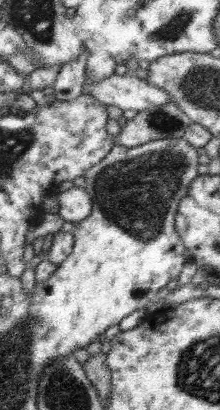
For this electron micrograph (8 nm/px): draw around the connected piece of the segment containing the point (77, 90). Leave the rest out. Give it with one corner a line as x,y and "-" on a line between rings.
84,48
84,52
75,60
61,67
53,86
57,101
73,101
84,94
83,84
87,78
85,67
89,55
88,50

